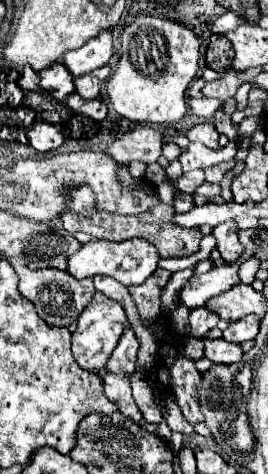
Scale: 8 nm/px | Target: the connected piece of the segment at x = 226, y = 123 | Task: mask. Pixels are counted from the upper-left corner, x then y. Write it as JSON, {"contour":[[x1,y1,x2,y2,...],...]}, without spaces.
{"contour":[[222,108,214,114,214,126,216,126,216,130,220,134,226,134,228,140,236,140,238,138,238,124,234,124,230,114,224,114]]}

